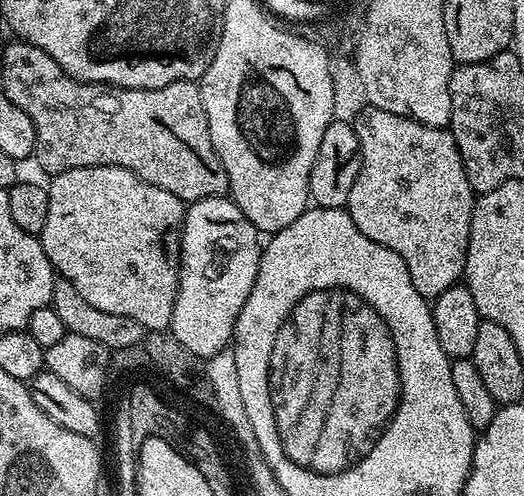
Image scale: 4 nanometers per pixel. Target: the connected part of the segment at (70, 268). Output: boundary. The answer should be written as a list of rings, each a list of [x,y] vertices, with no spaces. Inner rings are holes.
[[[78,168],[58,173],[52,184],[46,185],[49,194],[49,218],[45,218],[45,226],[41,233],[43,249],[49,258],[51,267],[62,279],[73,282],[73,290],[89,302],[89,306],[97,306],[97,310],[105,310],[105,314],[122,314],[125,318],[133,318],[133,322],[141,322],[144,330],[161,332],[171,327],[171,315],[175,305],[175,295],[179,289],[179,237],[183,226],[184,201],[177,199],[169,190],[161,190],[149,182],[139,180],[132,172],[124,168]]]

